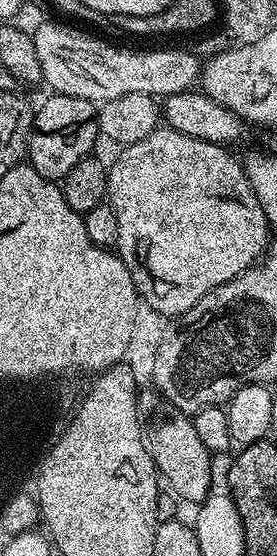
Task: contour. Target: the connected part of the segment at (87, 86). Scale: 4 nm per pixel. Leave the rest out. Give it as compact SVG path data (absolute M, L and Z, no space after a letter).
M45 20L33 35L43 82L51 85L54 93L102 104L130 93L179 94L182 90L192 89L200 77L200 59L195 59L187 50L122 50L86 34L91 33L86 29L71 26Z

